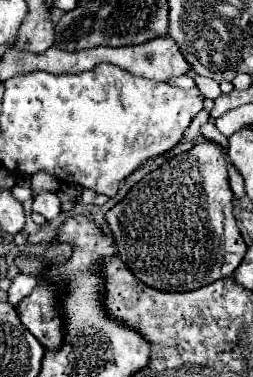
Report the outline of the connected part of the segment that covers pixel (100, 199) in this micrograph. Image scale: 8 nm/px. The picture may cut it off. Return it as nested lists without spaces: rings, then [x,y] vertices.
[[[84,188],[80,200],[82,200],[84,204],[104,204],[104,202],[108,202],[108,196],[104,196],[104,194],[96,194],[96,192]]]

